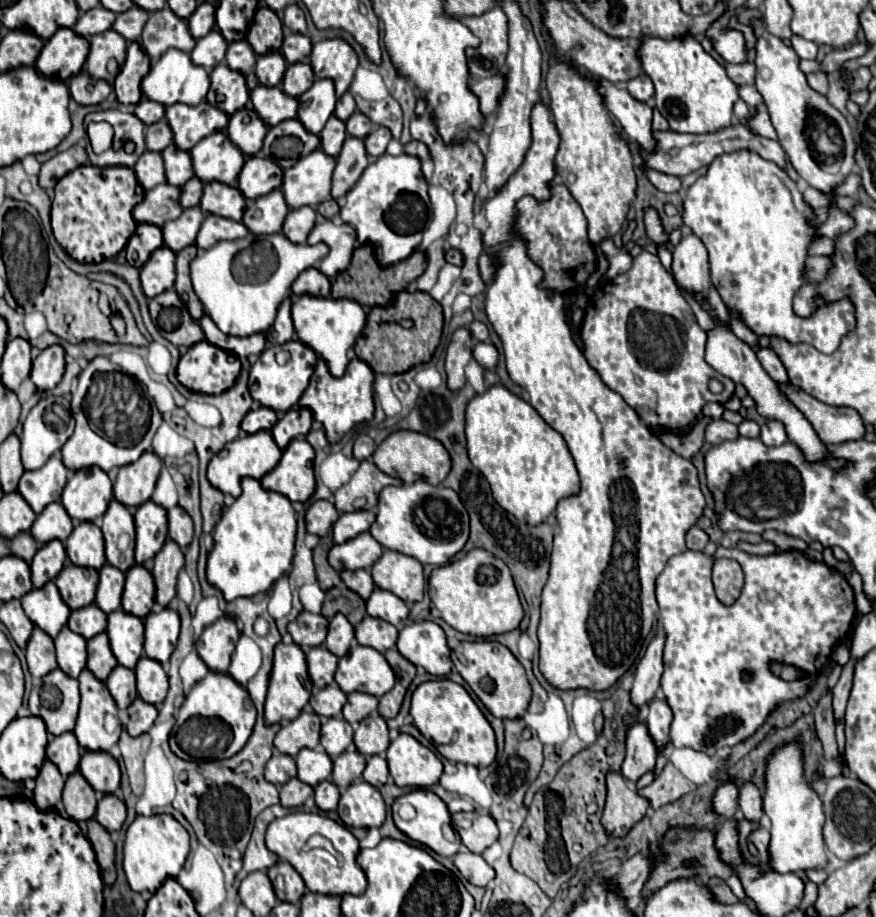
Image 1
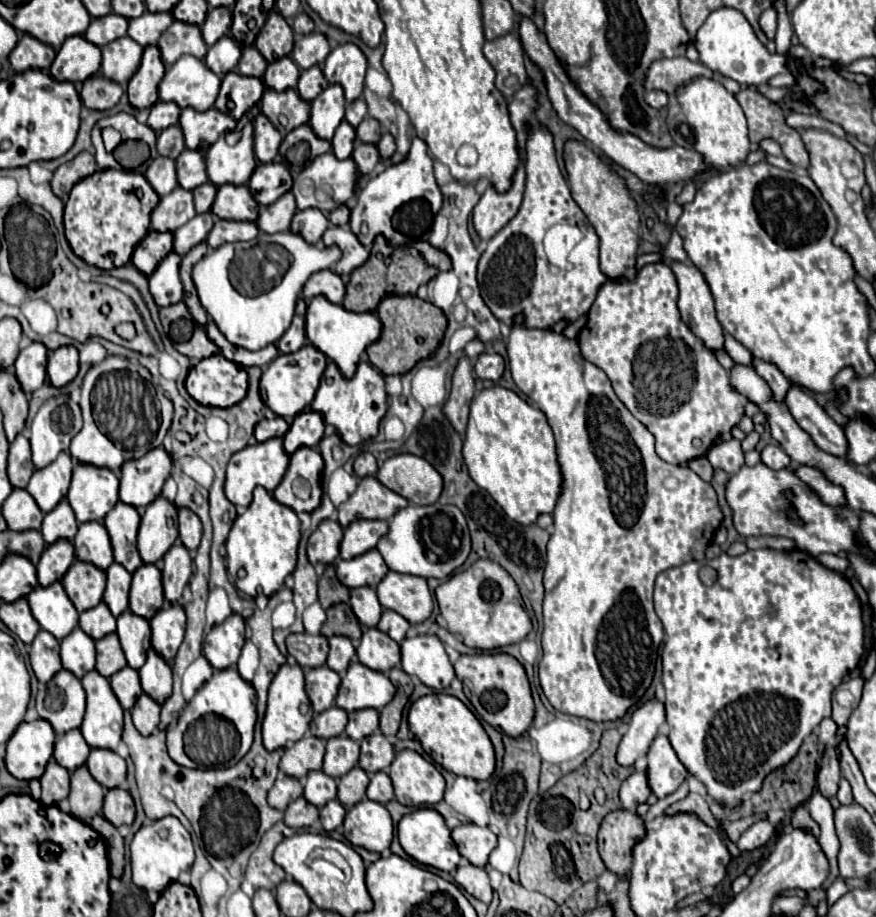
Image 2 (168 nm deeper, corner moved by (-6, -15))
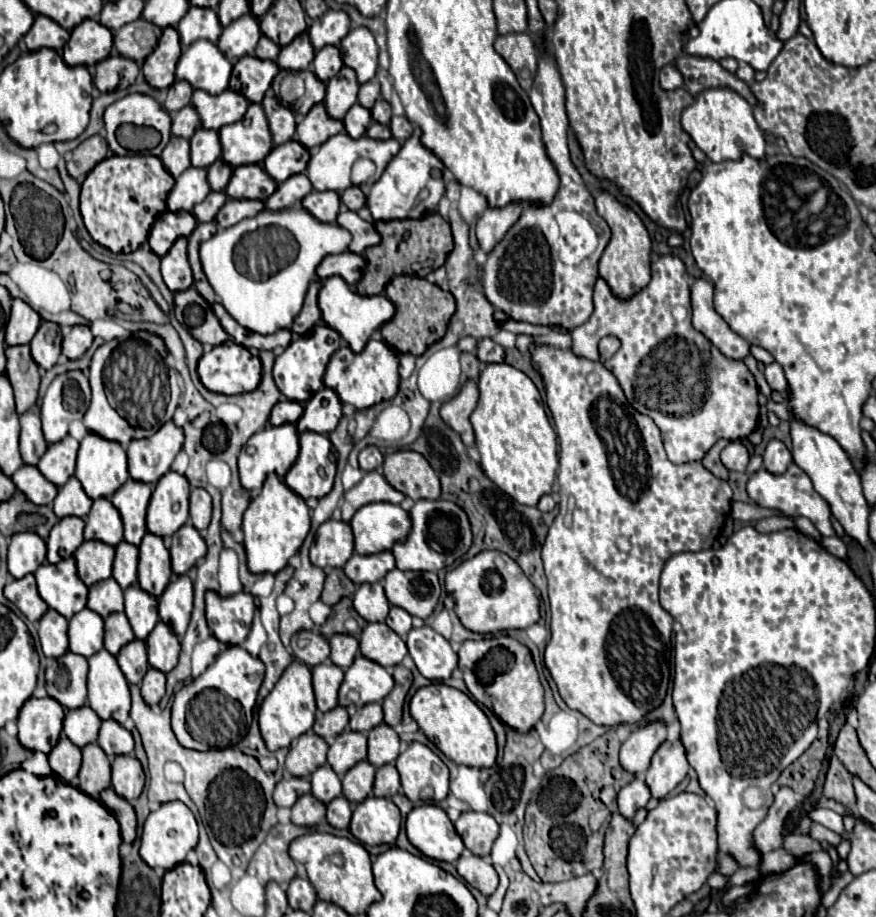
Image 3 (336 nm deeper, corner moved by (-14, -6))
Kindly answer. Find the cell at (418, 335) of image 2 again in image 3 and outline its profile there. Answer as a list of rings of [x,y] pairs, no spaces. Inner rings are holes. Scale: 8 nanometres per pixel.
[[[401,274],[399,278],[393,278],[385,288],[387,298],[395,304],[395,316],[381,326],[383,340],[393,346],[401,354],[415,354],[421,356],[433,342],[441,340],[445,336],[447,324],[455,312],[455,298],[451,292],[441,290],[439,286],[427,282],[425,278],[407,276]]]

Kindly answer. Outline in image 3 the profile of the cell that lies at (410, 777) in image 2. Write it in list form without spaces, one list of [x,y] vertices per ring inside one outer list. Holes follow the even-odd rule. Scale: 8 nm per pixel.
[[[411,742],[409,748],[399,754],[395,768],[399,770],[403,792],[411,802],[439,802],[449,792],[449,770],[425,744]]]

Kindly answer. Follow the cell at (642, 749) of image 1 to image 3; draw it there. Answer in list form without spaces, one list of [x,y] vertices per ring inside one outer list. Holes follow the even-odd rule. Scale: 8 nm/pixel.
[[[635,778],[633,782],[629,782],[627,786],[623,786],[619,790],[619,814],[625,816],[627,820],[633,820],[635,812],[639,808],[645,808],[647,802],[649,802],[651,794],[649,794],[649,788],[647,784],[641,780],[641,778]]]

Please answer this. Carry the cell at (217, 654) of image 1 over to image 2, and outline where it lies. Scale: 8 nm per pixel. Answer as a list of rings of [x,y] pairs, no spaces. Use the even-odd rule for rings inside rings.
[[[233,613],[207,633],[203,641],[203,657],[213,665],[213,669],[219,671],[223,671],[223,667],[235,667],[243,643],[245,643],[245,621],[241,615]]]

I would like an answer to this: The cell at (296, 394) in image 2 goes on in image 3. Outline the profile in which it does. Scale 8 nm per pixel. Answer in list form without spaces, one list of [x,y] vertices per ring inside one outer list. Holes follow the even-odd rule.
[[[319,324],[315,326],[315,330],[295,338],[281,356],[277,356],[275,360],[275,368],[273,368],[273,378],[277,388],[289,398],[289,400],[297,400],[297,402],[307,402],[315,392],[319,392],[323,388],[323,374],[325,374],[325,366],[331,358],[331,354],[339,348],[341,344],[341,336],[339,332],[331,330],[327,324]]]

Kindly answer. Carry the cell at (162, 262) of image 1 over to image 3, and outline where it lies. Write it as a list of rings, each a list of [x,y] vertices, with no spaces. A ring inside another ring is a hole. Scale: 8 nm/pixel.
[[[179,238],[161,258],[161,274],[171,292],[181,292],[193,286],[193,272],[187,260],[187,238]]]

